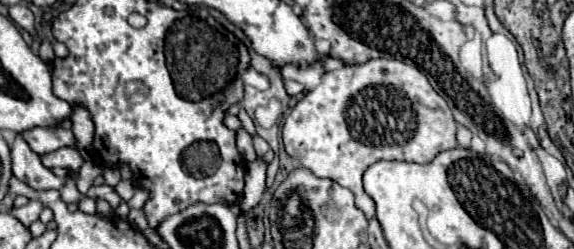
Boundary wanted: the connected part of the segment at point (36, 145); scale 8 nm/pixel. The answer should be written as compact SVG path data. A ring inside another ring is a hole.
M69 120L61 122L57 128L27 130L27 132L23 132L23 138L31 146L31 150L37 152L39 156L47 154L47 152L53 152L57 148L63 148L63 146L73 146L75 144Z

